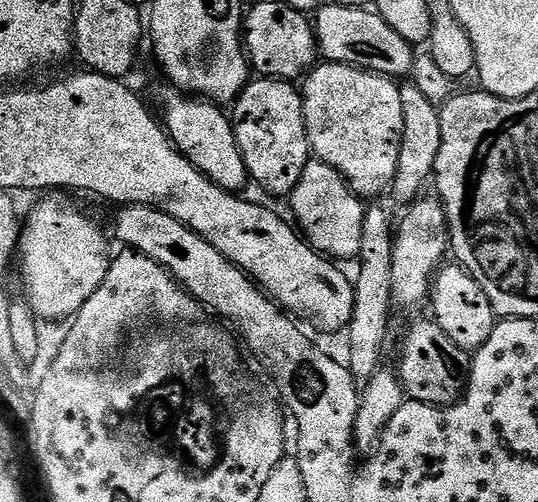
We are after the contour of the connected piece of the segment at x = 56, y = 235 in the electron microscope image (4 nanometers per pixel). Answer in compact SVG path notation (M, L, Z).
M47 194L43 201L36 206L31 212L31 217L26 217L25 223L22 225L19 234L19 246L17 249L17 268L19 264L19 276L23 279L23 292L25 297L25 303L32 312L35 313L36 317L40 321L46 322L46 320L64 320L64 322L70 321L76 316L81 310L81 306L85 306L85 302L89 302L89 298L93 298L93 294L97 294L97 290L101 286L101 282L105 282L105 274L109 274L109 266L113 259L113 251L107 245L107 236L103 233L103 228L94 220L91 216L86 216L73 201L70 200L70 195L67 194Z

